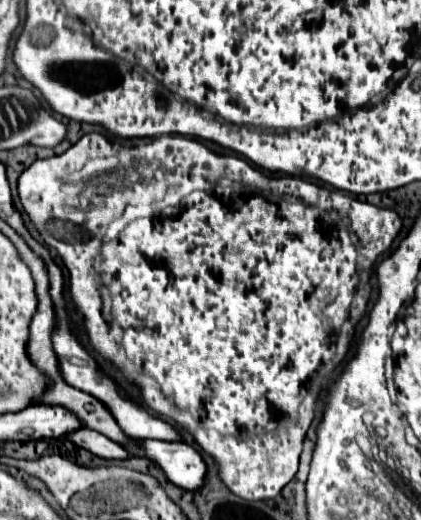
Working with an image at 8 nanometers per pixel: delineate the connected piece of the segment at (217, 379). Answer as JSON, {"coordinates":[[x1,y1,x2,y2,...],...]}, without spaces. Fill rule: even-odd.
{"coordinates":[[89,133,89,135,81,137,73,147,69,147,63,155,49,157,49,159,37,159,19,177,19,199,21,199,21,205,23,205,25,213,31,217,31,221,37,227,41,239,51,249,55,249,59,253,59,257,63,259,65,267,69,269,69,275,71,275,71,297,73,297,73,301,77,303,79,311,85,317,85,327,87,327,91,345,101,355,111,359,125,373,125,377,129,381,133,381,133,383,137,383,141,387,143,401,147,403,149,409,157,411,161,417,165,417,169,421,175,421,175,425,187,429,195,437,195,441,203,447,203,451,213,455,213,459,219,463,219,475,227,483,227,487,235,495,239,495,243,499,249,499,249,501,263,501,263,499,277,497,279,491,295,477,297,465,299,465,299,455,301,455,301,449,303,449,305,431,311,425,309,413,311,415,315,413,315,401,323,393,323,387,327,387,327,383,331,379,331,371,337,365,335,363,337,346,338,349,342,349,340,351,343,351,342,337,353,337,357,324,368,308,369,291,367,289,369,289,369,277,363,279,361,275,370,275,373,272,372,268,376,263,377,255,381,255,393,243,391,239,395,239,397,233,403,227,401,217,395,211,381,209,381,207,375,207,375,205,369,205,369,203,359,203,357,199,351,199,351,197,339,193,339,191,333,191,333,195,329,193,329,199,325,199,325,209,321,209,321,207,317,207,317,201,315,201,317,193,327,195,329,191,323,193,323,189,319,189,317,185,305,183,305,181,295,179,295,177,281,177,281,179,267,177,261,171,253,169,247,161,243,161,243,159,239,159,235,155,215,155,205,145,201,145,199,141,187,139,187,137,179,137,179,135,163,135,163,137,157,137,157,139,149,139,147,143,143,143,139,147,125,149,119,143,111,143,101,133],[95,159,111,159,113,169,105,171,111,177,107,175,103,179,103,173,91,171],[281,185,293,185,291,189,299,191,299,199,293,201,293,203,287,203,283,199,283,191,279,191,279,189,283,189],[141,200,142,203,144,201,152,201,152,205,155,205,155,207,158,206,164,209,173,207,173,209,169,209,167,215,151,219,151,223,153,223,151,225,151,233,121,233,119,241,103,243,103,235,105,235,105,229,109,227,109,221,117,219,125,211,125,207,140,207,141,205,138,203],[327,213,329,215,337,213,339,217,349,221,349,229,337,229,327,219],[353,235,357,238,358,246,363,247,367,251,366,256,369,255,366,257,363,254,364,259,361,263,358,263,361,273,357,271,357,261,355,261,357,253,355,253,355,245,351,241],[103,287,109,287,111,297,113,297,113,327,101,315,101,309,103,309,103,305,101,305,101,289]]}

